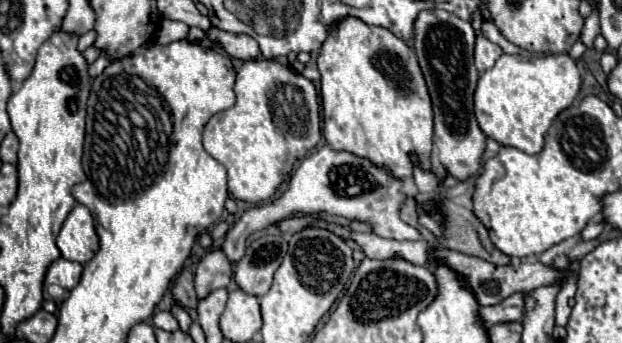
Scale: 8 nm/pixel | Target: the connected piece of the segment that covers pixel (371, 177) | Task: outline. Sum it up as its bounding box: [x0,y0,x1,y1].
[222,144,420,262]

